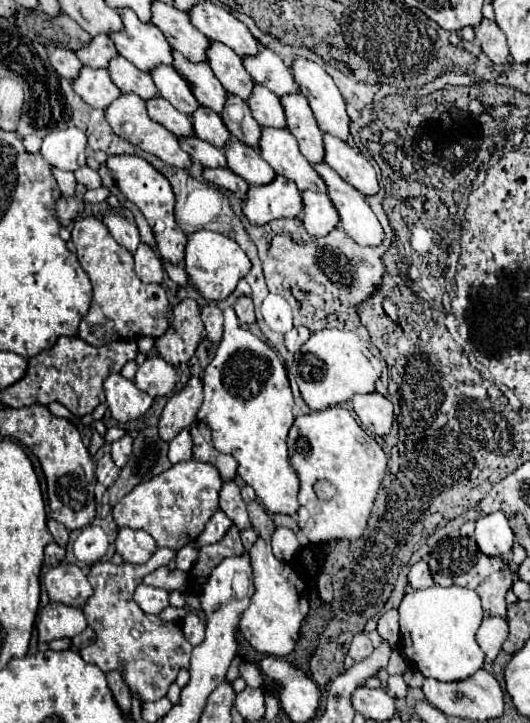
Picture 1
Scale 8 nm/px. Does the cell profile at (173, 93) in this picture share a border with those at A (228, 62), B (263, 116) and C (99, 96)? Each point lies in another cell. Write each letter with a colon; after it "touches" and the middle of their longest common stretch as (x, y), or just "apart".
A: apart
B: apart
C: apart

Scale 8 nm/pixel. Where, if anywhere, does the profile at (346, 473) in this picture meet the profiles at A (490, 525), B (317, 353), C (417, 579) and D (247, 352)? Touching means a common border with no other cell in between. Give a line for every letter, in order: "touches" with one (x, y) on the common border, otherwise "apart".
A: apart
B: touches (325, 408)
C: apart
D: touches (292, 467)

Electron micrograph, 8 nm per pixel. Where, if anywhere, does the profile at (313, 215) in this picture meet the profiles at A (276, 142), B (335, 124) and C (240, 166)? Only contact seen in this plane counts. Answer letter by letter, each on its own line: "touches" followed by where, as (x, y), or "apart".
A: touches (315, 190)
B: apart
C: apart

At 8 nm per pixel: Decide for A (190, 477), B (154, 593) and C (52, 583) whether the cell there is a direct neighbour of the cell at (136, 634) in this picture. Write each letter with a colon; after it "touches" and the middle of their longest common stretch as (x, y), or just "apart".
A: touches (168, 548)
B: touches (139, 606)
C: touches (92, 590)

